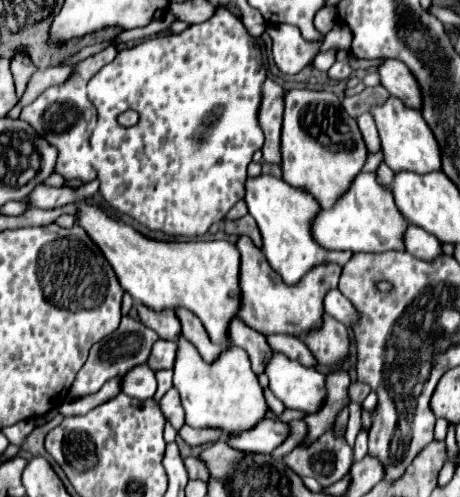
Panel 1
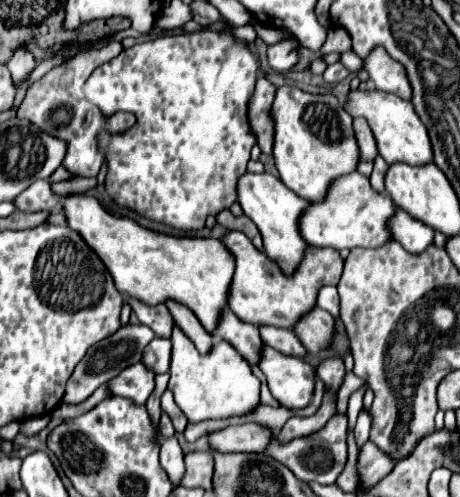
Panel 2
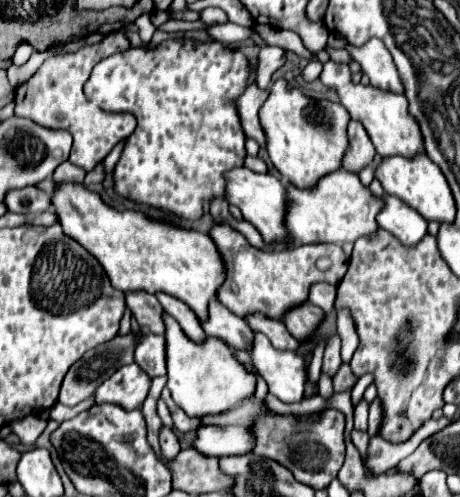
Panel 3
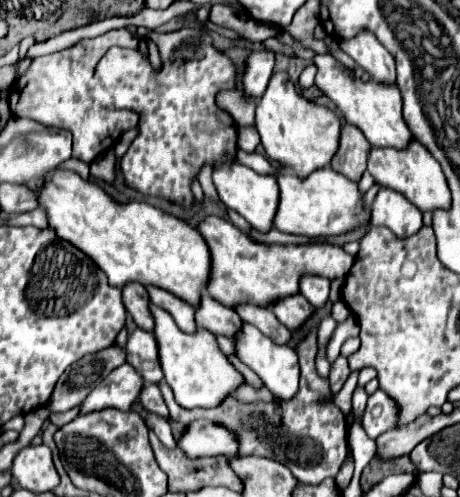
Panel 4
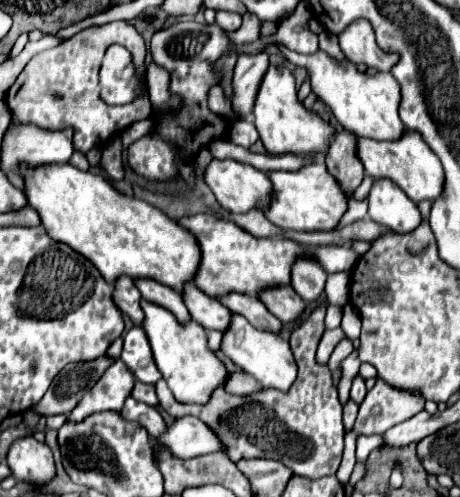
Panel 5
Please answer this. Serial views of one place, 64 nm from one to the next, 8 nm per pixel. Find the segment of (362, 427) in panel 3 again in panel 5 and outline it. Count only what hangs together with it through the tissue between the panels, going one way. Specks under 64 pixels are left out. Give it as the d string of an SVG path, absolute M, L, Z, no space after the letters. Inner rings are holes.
M360 376L354 378L354 384L352 384L352 392L350 392L350 398L356 402L356 404L362 404L366 396L366 386L364 386L364 380Z

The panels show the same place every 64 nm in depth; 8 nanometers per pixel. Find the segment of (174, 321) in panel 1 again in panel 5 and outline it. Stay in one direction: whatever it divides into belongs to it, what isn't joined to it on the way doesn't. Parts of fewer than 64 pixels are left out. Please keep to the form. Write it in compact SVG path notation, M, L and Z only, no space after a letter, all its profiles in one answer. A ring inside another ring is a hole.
M124 276L124 280L120 280L120 284L116 284L114 296L116 296L116 306L118 306L126 316L130 316L130 320L132 320L136 326L142 326L142 322L144 322L144 312L142 312L142 308L140 308L142 294L140 294L140 290L136 288L134 280L128 280L128 276Z

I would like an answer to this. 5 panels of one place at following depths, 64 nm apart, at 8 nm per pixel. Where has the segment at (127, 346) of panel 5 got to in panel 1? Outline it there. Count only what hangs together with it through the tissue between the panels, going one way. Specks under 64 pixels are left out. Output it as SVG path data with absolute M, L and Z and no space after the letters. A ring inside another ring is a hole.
M158 340L152 346L152 356L148 358L148 366L152 370L160 370L160 368L172 368L174 360L176 360L176 352L178 352L178 344L176 342L168 342L168 340Z

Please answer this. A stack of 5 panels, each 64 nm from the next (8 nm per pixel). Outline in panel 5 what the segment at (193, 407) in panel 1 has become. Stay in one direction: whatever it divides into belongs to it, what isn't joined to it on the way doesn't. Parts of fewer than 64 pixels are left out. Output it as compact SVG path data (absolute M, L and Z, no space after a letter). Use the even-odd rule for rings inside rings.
M142 300L142 308L146 314L142 328L150 340L156 366L162 372L164 380L168 382L174 398L182 404L208 404L212 392L216 388L224 388L230 372L208 348L206 330L194 320L188 322L186 326L180 326L178 320L172 316L172 312L160 308L158 304L148 304L146 300Z

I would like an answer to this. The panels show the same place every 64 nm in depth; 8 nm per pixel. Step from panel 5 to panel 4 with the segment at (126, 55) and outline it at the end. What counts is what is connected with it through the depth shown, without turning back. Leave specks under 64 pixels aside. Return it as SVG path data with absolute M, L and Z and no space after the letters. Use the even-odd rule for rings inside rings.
M110 48L96 66L90 94L104 108L112 108L112 110L126 108L140 116L138 136L134 138L128 152L120 160L120 170L122 170L126 184L130 188L136 188L144 196L158 196L182 208L192 208L194 204L192 182L198 178L202 166L210 164L212 168L216 168L222 164L236 162L236 152L240 148L236 122L226 110L222 110L216 104L216 96L222 90L234 90L236 80L238 80L236 64L226 54L222 54L218 48L212 48L202 60L186 61L179 56L173 61L162 62L158 70L150 64L150 58L142 54L140 50Z

